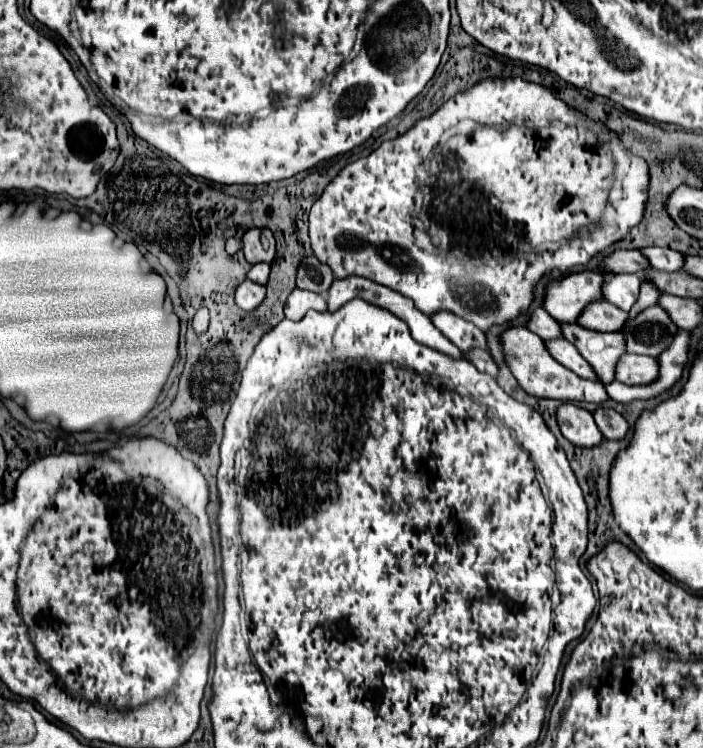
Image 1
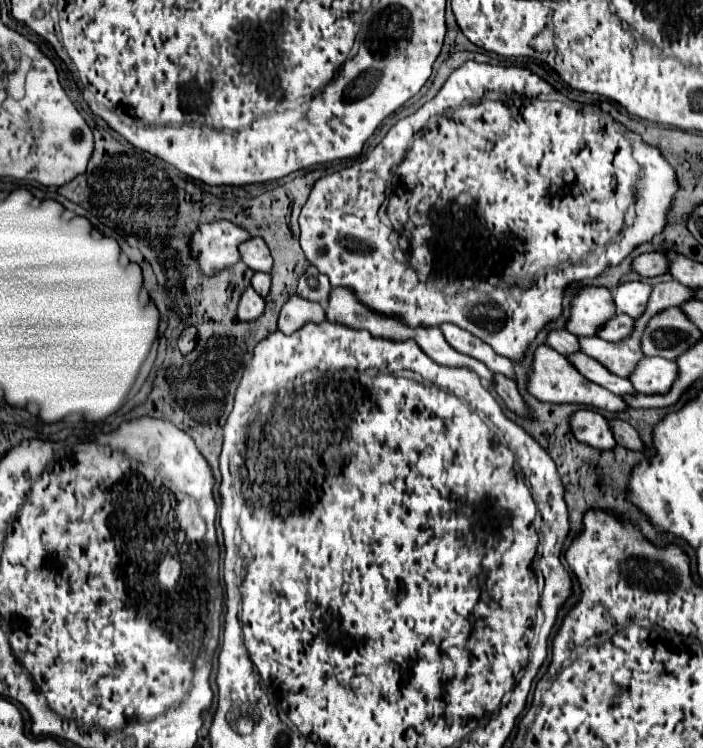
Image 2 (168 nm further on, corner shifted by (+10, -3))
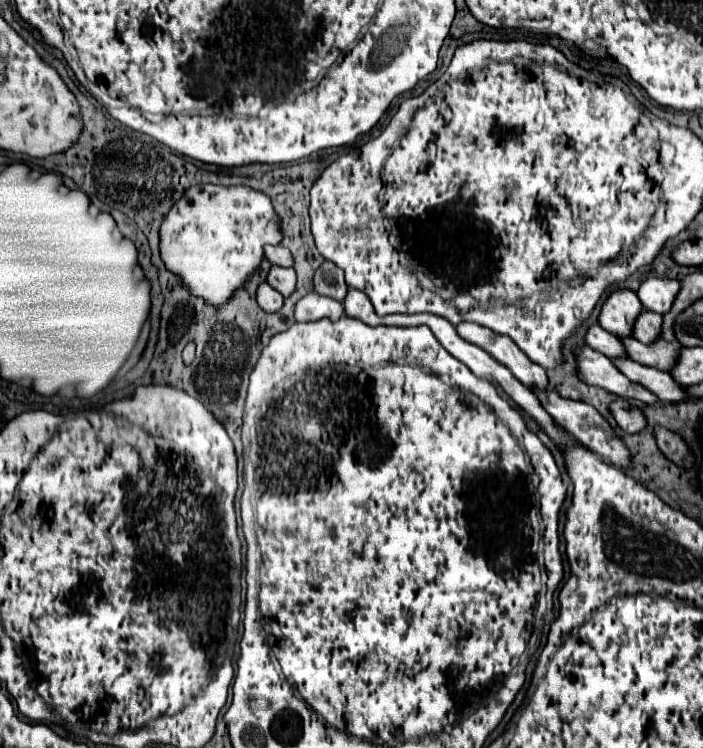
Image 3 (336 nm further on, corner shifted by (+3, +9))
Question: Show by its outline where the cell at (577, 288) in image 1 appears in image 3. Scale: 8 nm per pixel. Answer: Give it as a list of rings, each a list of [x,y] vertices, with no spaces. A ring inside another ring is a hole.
[[[619,288],[609,294],[599,312],[599,326],[615,336],[631,336],[631,320],[639,316],[641,302],[633,290]]]

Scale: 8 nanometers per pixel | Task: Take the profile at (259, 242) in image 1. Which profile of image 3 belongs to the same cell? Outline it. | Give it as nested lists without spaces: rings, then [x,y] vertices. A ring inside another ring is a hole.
[[[265,246],[263,250],[265,250],[265,258],[271,264],[293,266],[293,258],[291,258],[291,252],[287,252],[287,248],[283,248],[283,246]]]

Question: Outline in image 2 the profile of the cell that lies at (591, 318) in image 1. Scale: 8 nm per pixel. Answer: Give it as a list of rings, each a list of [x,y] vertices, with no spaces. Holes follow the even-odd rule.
[[[618,314],[598,332],[598,336],[608,342],[620,342],[626,340],[632,334],[632,330],[634,330],[634,320],[626,314]]]

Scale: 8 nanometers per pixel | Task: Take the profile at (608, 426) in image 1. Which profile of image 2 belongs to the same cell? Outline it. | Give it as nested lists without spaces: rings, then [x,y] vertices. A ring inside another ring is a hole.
[[[612,420],[612,432],[614,432],[614,438],[620,446],[624,448],[630,448],[630,450],[644,450],[644,442],[642,438],[638,436],[638,432],[624,420]]]

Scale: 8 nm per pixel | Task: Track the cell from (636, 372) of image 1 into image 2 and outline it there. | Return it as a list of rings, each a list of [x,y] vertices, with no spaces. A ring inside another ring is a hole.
[[[644,358],[630,374],[630,382],[640,394],[668,392],[676,382],[676,362],[664,358]]]

